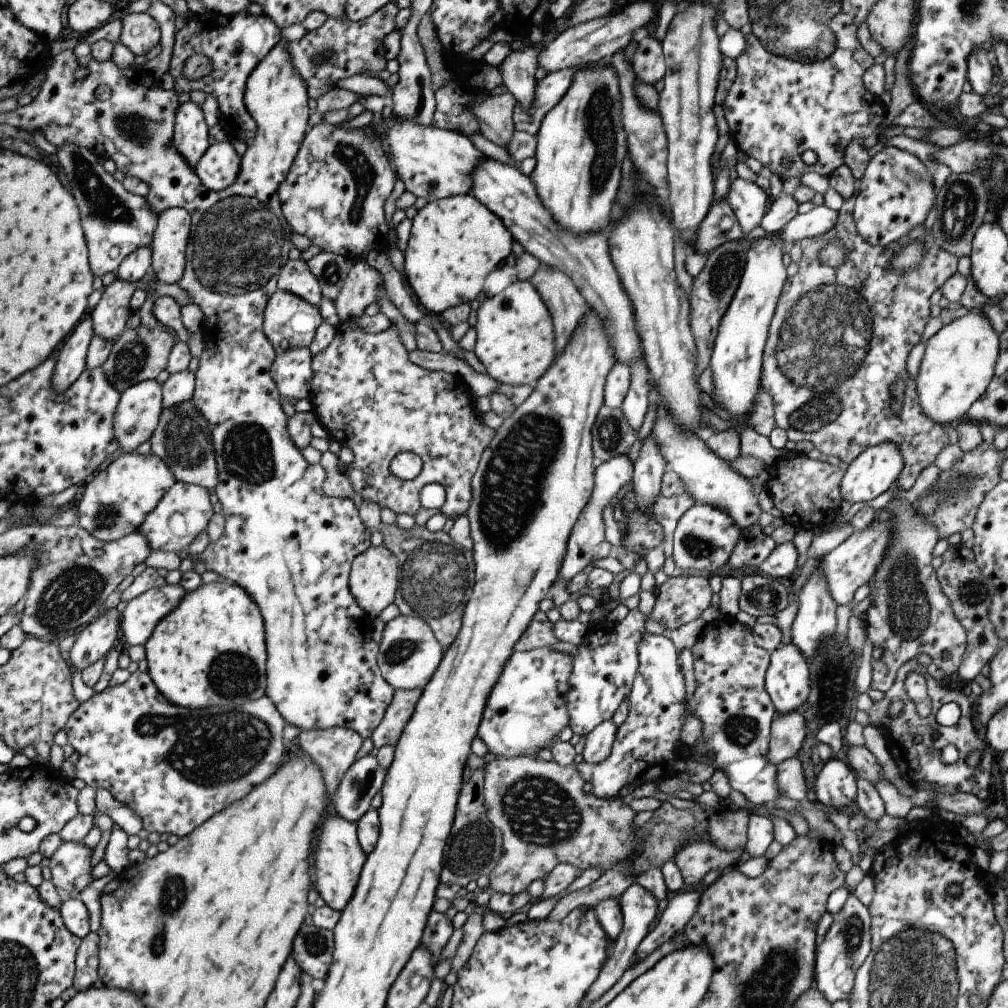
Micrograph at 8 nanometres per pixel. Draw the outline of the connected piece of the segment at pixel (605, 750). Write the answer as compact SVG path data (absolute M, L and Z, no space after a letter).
M612 719L601 722L585 737L586 743L583 750L583 760L586 763L598 764L605 761L610 754L617 726Z

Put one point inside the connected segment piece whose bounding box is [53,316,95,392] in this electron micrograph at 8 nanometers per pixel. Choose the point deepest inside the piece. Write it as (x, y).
(71, 361)

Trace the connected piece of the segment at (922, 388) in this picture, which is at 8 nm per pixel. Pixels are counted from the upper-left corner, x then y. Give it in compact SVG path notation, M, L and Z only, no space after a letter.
M982 311L961 312L926 341L926 351L916 378L923 413L937 423L966 419L968 409L979 399L994 376L999 355L999 335Z

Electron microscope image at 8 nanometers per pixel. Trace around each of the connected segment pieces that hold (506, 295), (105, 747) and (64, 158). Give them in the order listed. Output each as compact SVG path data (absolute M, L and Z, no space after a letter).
M517 280L499 294L481 301L474 352L488 375L500 384L535 386L557 356L553 320L540 293L529 280Z
M135 671L130 678L121 685L109 685L102 692L94 693L93 696L83 703L77 703L75 711L70 715L66 726L63 728L67 734L68 743L78 752L79 759L74 765L75 778L84 780L90 789L106 788L118 802L125 804L132 812L135 812L142 818L143 828L148 832L168 832L176 834L179 837L185 837L190 834L197 826L206 822L214 814L224 810L234 801L244 798L255 786L262 784L264 780L270 778L276 769L282 764L282 754L287 742L282 738L282 730L286 726L286 721L278 712L276 705L270 700L270 697L264 695L260 700L248 702L239 707L234 706L215 706L205 709L193 709L181 707L171 703L156 688L154 681L147 671Z
M70 144L62 146L56 156L79 208L91 272L100 277L108 272L116 274L120 263L134 249L151 244L159 214L149 207L145 196L127 191L123 183L98 162L92 151Z

